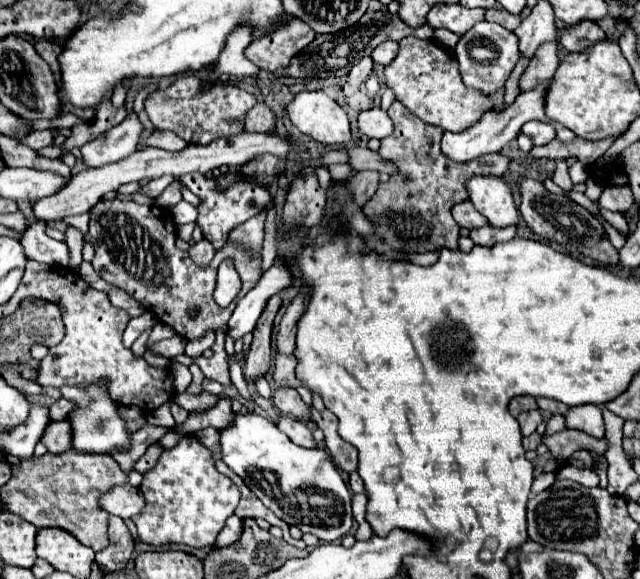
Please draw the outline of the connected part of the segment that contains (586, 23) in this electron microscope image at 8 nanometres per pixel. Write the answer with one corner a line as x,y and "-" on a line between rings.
582,20
578,24
572,24
568,28
560,30
560,44
570,52
570,50
580,50
580,48
588,48
588,44
594,44
596,40
606,38
606,34
602,32
602,28
596,22
590,20

